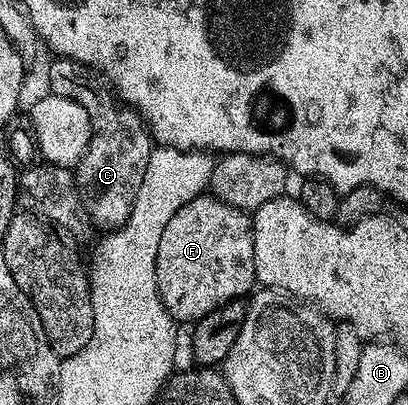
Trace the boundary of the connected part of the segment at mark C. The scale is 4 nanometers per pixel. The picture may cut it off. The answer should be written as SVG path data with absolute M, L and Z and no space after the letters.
M56 57L55 62L47 66L47 87L46 89L57 96L71 98L85 112L89 112L91 121L91 139L87 145L87 151L78 166L74 167L73 173L75 183L82 197L82 209L86 217L91 217L99 226L103 228L118 228L126 224L129 216L133 212L133 200L137 200L137 188L141 188L141 180L145 176L145 168L149 164L149 156L153 149L153 139L147 125L143 123L143 117L124 104L110 89L98 86L89 73L88 67L81 65L73 58Z

